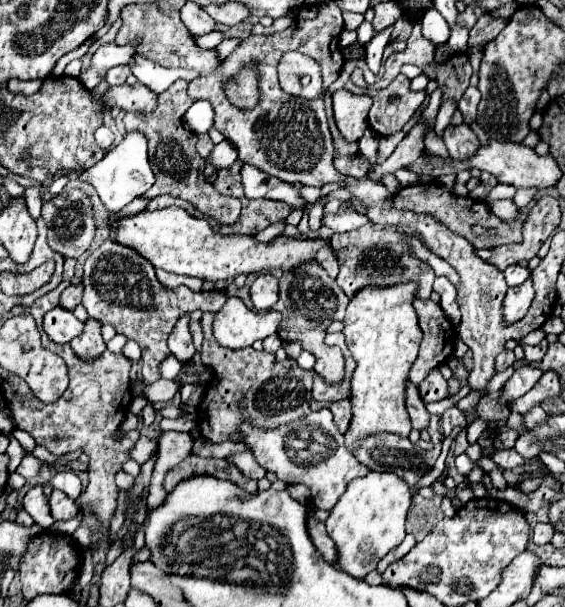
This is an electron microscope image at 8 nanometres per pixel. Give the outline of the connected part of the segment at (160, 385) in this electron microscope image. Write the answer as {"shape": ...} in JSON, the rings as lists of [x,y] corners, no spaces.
{"shape":[[[158,379],[156,383],[152,385],[138,385],[134,395],[140,395],[144,393],[148,397],[148,401],[168,401],[174,397],[174,393],[180,391],[180,381],[162,381]]]}

